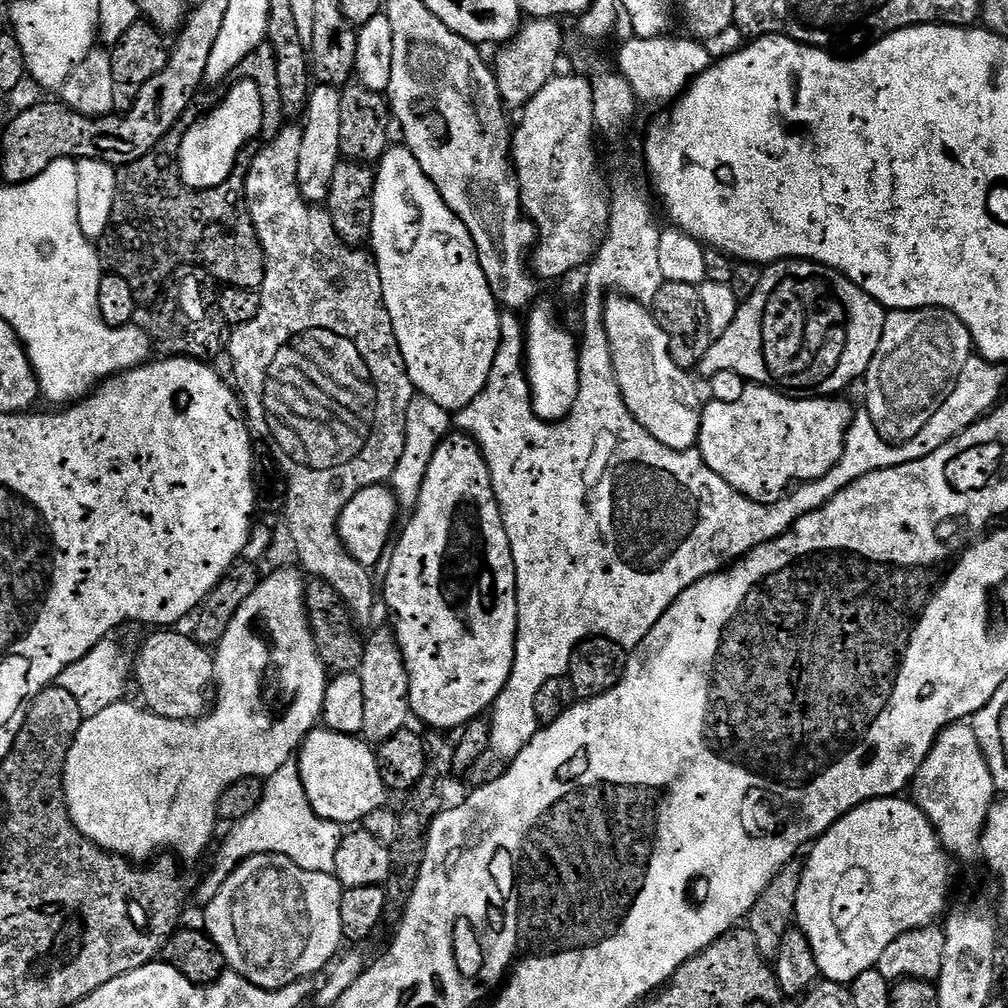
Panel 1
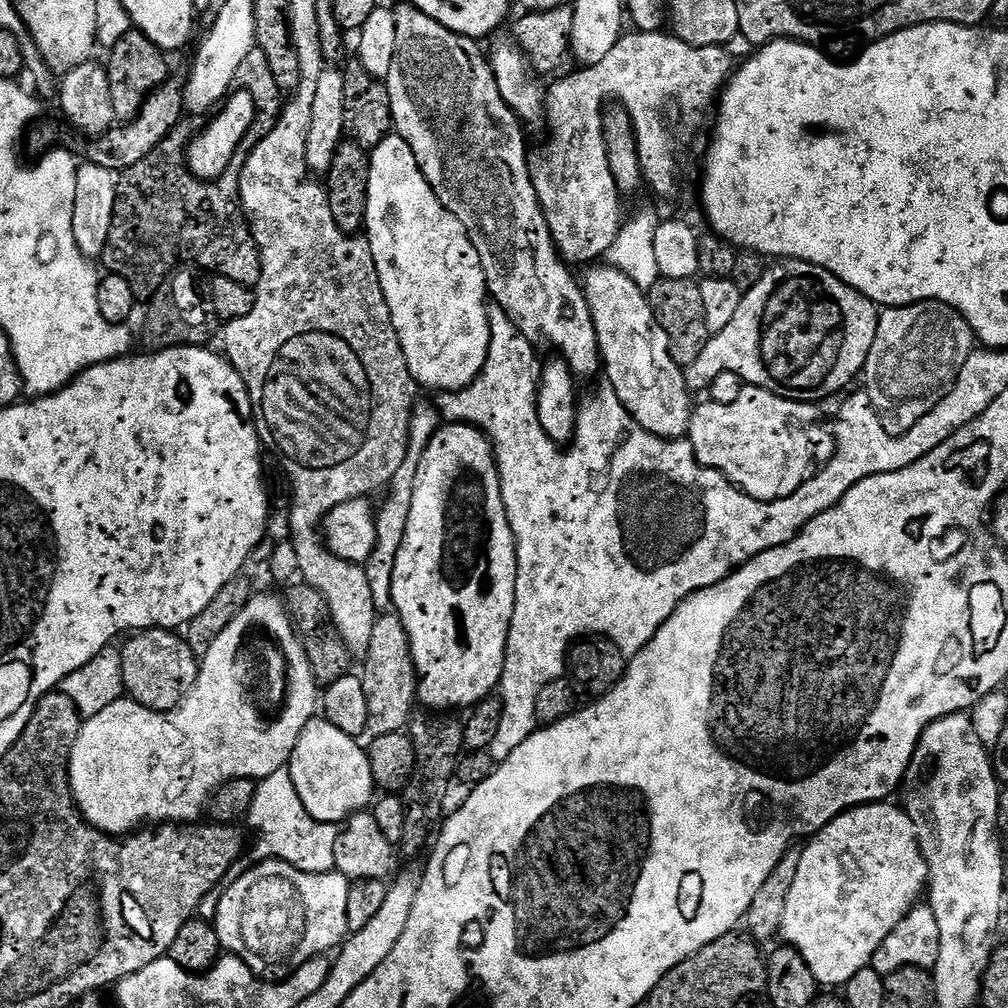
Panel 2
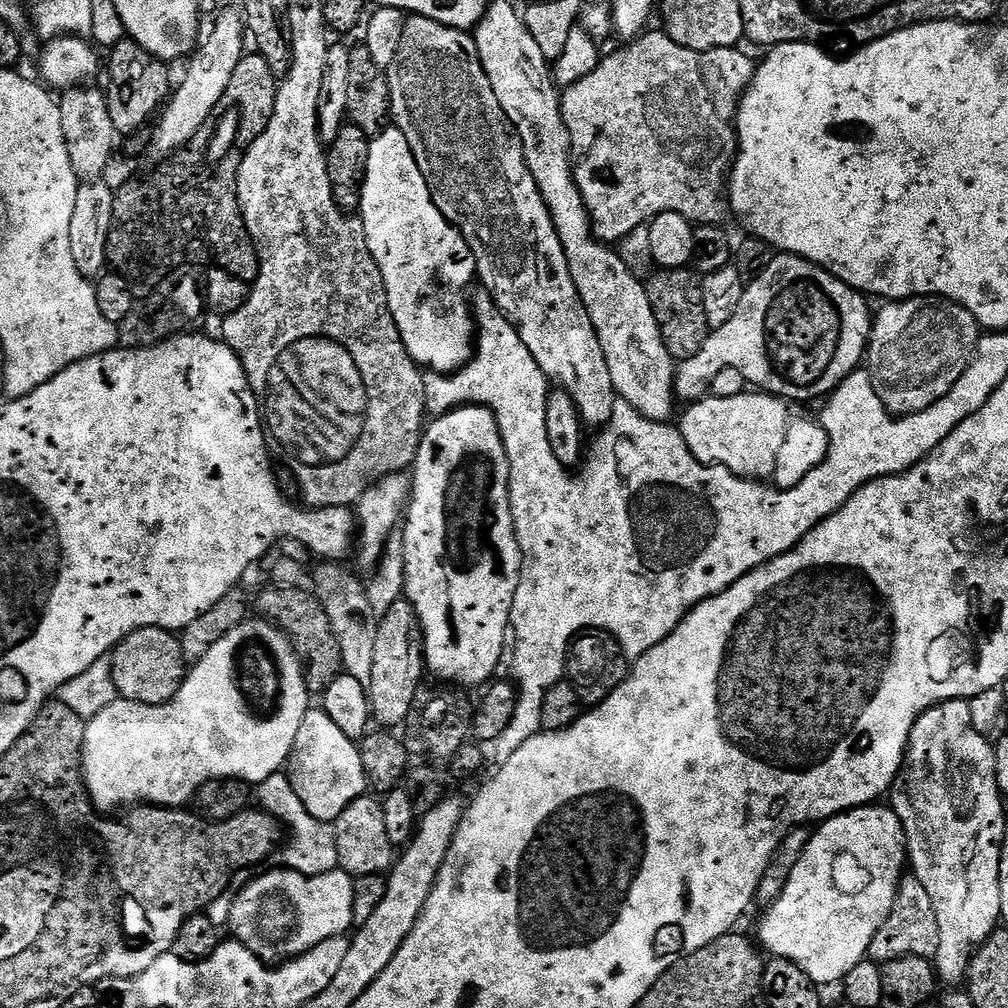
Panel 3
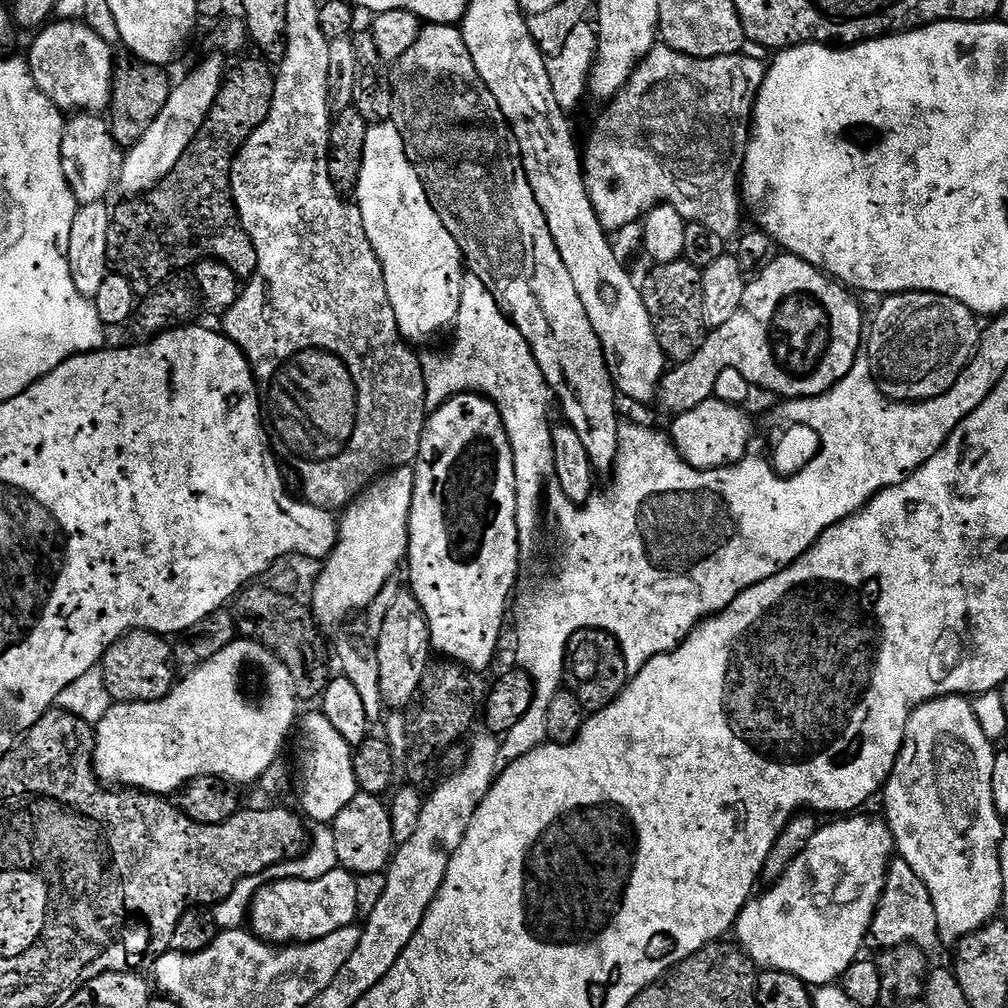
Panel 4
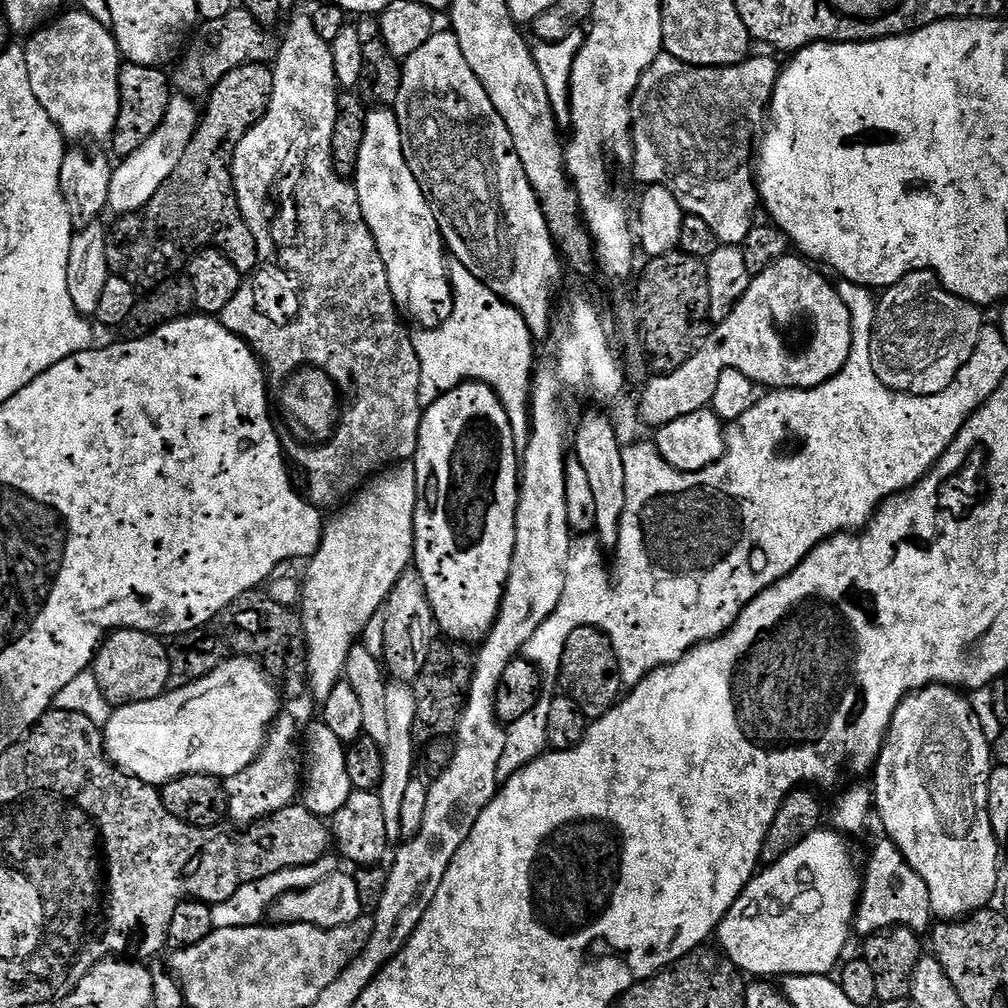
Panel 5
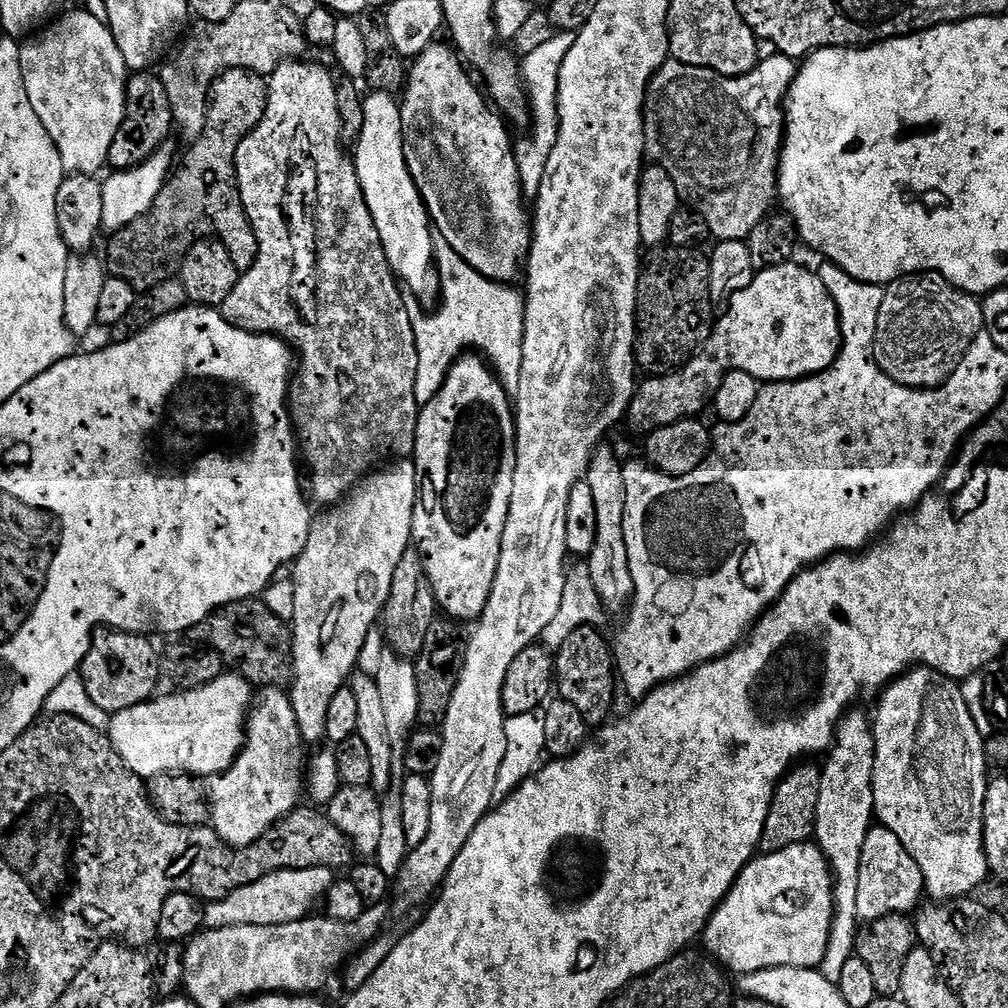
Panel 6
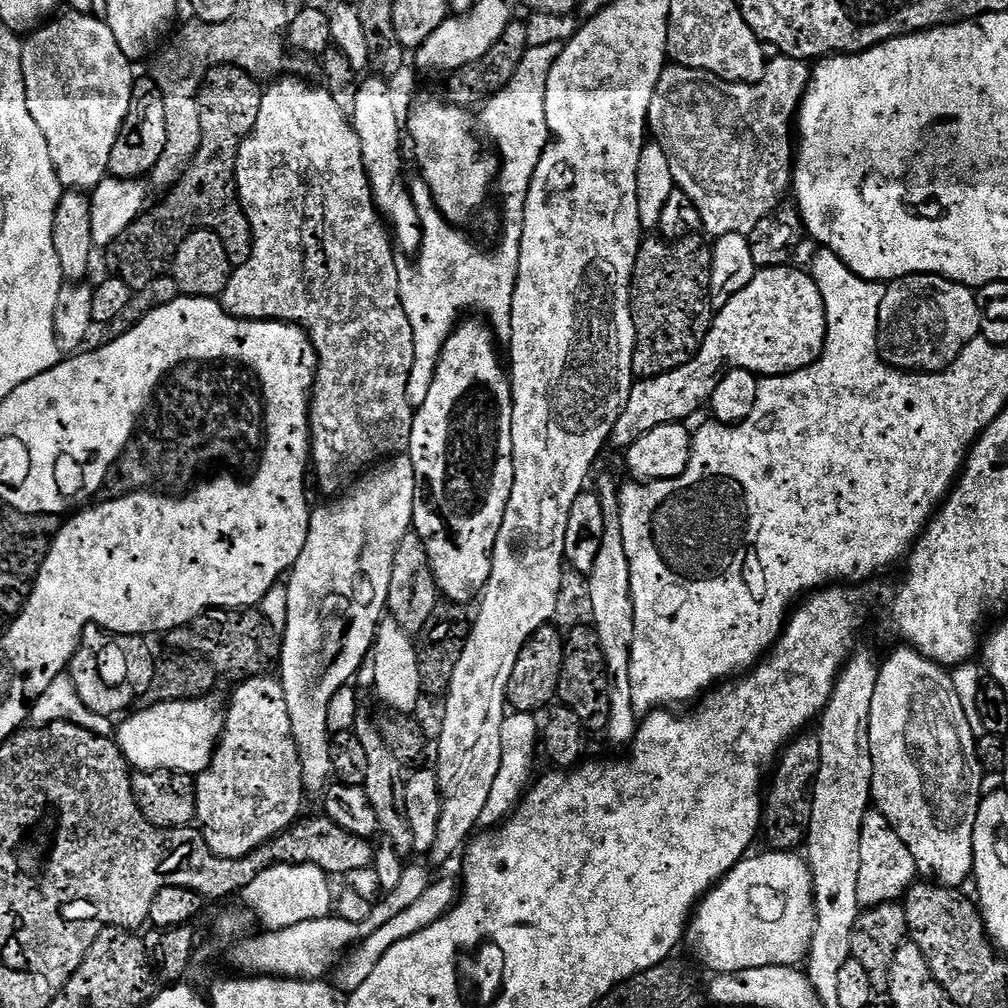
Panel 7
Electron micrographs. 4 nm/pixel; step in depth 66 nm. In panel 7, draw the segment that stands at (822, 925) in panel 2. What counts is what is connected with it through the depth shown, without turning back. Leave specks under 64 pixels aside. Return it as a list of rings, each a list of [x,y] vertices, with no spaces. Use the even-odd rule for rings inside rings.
[[[764,850],[761,856],[749,855],[733,866],[714,885],[698,905],[686,933],[686,944],[700,952],[713,973],[737,972],[762,966],[796,966],[807,957],[816,929],[816,898],[812,895],[812,870],[803,855]]]

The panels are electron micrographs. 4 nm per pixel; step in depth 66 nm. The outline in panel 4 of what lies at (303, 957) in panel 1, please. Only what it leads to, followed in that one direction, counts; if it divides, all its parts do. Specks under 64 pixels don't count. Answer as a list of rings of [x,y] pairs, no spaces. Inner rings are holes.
[[[338,866],[313,880],[274,881],[262,886],[250,905],[250,928],[273,946],[321,940],[336,930],[355,925],[357,906],[356,876]]]

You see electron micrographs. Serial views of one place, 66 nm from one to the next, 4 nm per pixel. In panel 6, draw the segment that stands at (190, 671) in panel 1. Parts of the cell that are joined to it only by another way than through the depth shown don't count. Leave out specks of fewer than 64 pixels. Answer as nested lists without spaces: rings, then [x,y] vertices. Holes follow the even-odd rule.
[[[100,630],[93,635],[92,648],[78,674],[86,682],[90,698],[102,710],[115,714],[130,706],[146,704],[157,695],[161,653],[148,640],[151,639],[147,635],[119,630]]]

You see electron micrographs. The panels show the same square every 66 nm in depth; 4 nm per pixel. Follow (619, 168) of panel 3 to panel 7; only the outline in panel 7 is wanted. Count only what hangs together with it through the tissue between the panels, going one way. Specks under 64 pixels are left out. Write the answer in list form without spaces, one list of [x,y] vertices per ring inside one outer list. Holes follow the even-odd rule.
[[[777,55],[776,60],[767,61],[764,78],[756,84],[731,84],[728,80],[718,78],[706,70],[694,70],[681,64],[669,63],[664,73],[658,78],[658,86],[654,90],[654,98],[650,98],[648,111],[648,132],[653,141],[659,142],[662,150],[670,158],[676,174],[676,187],[685,192],[692,199],[694,206],[698,206],[698,214],[702,214],[703,231],[709,237],[719,238],[726,234],[742,234],[748,236],[781,203],[784,195],[789,195],[792,187],[792,173],[794,171],[794,117],[797,115],[800,102],[804,99],[804,92],[808,88],[810,68],[805,61],[795,60],[789,56]]]

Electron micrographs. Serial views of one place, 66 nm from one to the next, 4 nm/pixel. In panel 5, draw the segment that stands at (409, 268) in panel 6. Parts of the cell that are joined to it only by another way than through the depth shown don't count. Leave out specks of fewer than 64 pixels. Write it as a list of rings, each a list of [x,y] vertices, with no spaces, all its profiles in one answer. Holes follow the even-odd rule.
[[[380,106],[367,113],[354,183],[366,226],[370,226],[378,254],[382,254],[386,278],[397,305],[412,316],[428,313],[430,308],[424,302],[430,290],[430,278],[447,277],[450,264],[434,210],[430,210],[426,194],[422,194],[422,186],[418,186],[418,178],[414,178],[410,166],[406,166],[395,111]]]

